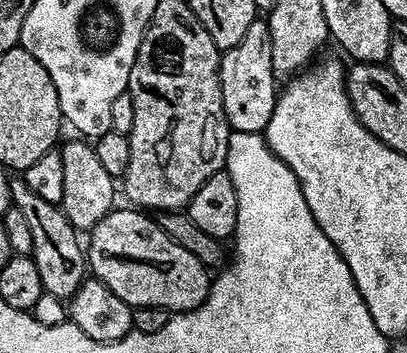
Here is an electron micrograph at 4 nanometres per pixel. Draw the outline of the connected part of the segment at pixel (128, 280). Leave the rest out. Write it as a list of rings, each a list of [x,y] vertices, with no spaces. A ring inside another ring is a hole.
[[[136,208],[112,209],[94,228],[86,238],[86,266],[91,277],[96,278],[114,296],[126,300],[130,307],[157,306],[169,312],[183,312],[198,308],[208,295],[210,285],[209,271],[198,260],[198,256],[190,256],[182,244],[174,244],[166,232],[162,232],[159,221],[147,213]]]

